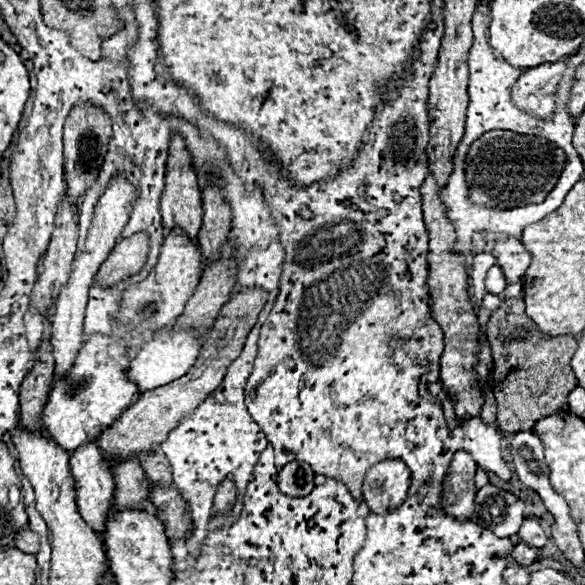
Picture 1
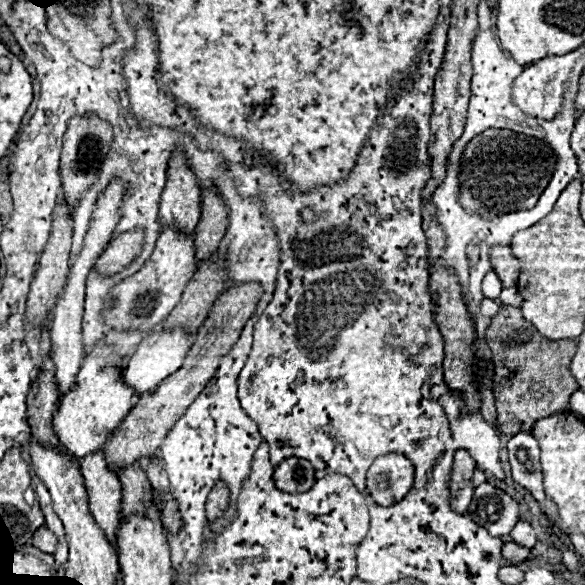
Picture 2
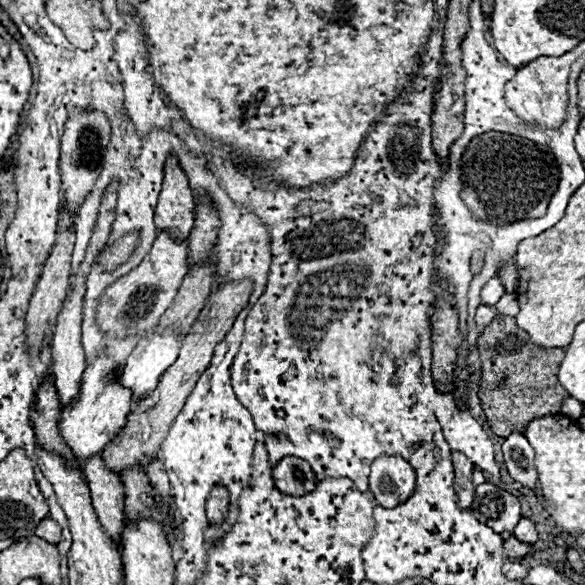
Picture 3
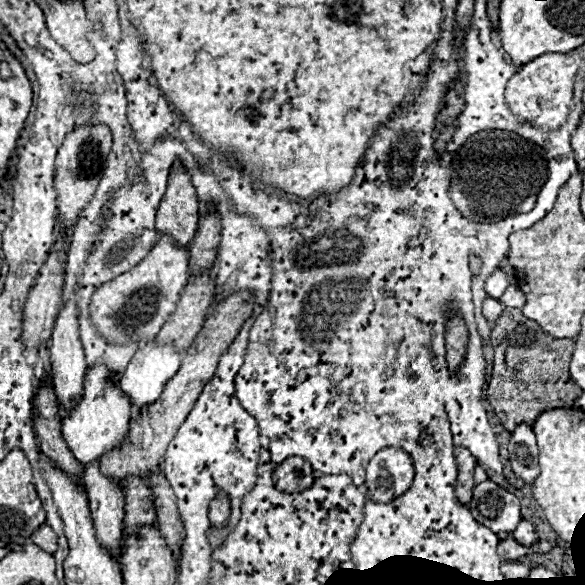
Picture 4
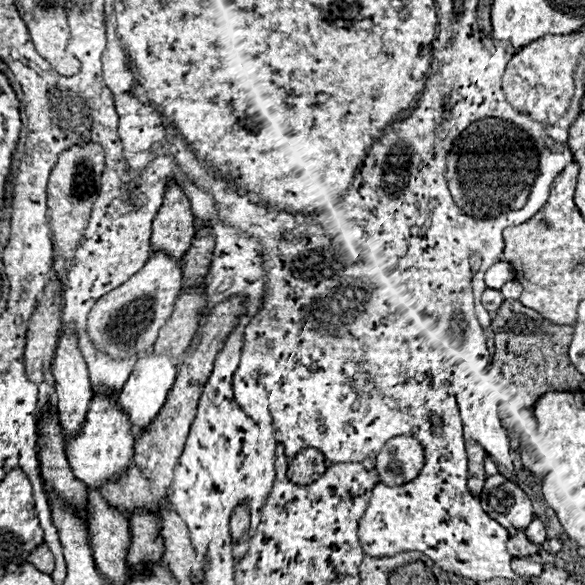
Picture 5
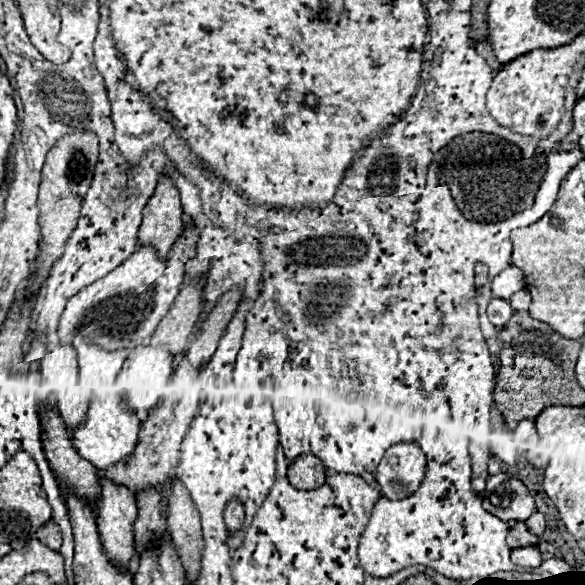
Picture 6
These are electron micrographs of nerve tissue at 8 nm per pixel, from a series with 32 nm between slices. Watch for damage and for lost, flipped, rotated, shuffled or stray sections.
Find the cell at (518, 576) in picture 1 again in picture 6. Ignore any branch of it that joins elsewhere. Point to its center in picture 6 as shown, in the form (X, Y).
(530, 556)

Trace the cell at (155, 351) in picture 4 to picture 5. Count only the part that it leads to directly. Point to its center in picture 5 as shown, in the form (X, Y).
(145, 394)

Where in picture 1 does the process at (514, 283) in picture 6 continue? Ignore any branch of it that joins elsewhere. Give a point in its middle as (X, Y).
(496, 283)

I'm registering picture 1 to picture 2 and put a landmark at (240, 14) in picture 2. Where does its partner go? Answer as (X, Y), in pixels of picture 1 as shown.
(238, 0)

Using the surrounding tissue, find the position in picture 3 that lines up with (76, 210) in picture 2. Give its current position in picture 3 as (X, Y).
(79, 206)

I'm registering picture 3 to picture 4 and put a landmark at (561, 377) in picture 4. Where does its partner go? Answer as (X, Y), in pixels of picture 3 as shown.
(549, 384)

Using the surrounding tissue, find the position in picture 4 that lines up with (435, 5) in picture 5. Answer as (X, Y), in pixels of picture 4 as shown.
(441, 2)

